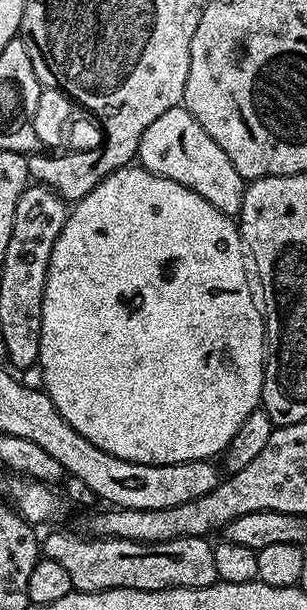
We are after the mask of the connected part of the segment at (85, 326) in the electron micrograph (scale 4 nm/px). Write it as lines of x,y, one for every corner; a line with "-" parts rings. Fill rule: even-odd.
131,163
92,187
92,191
88,191
88,195
84,195
84,199
77,201
67,212
64,231
60,233
60,239
56,239
56,247
52,249
52,259
48,263
37,368
42,369
41,384
56,411
60,411
66,422
80,431
88,443
96,443
100,451
108,451
108,455
116,455
116,459
128,459
132,463
167,465
208,461
225,453
236,431
244,427
244,419
259,408
266,370
266,322
255,290
254,293
250,290
246,261
248,265
248,254
235,218
216,211
208,199
172,179
164,179
137,163

